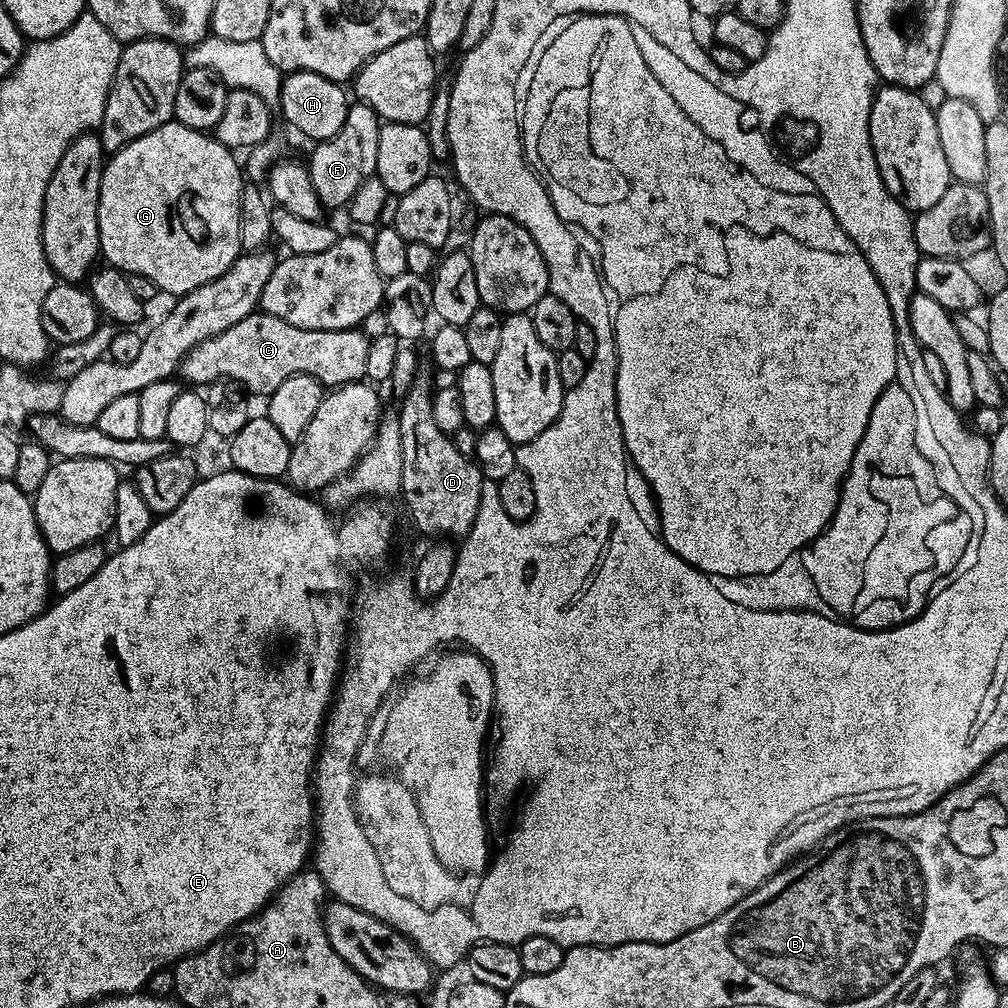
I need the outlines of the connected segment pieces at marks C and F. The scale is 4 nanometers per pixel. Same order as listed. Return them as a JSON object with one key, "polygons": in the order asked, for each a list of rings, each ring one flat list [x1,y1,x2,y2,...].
{"polygons":[[[259,310,251,312,242,322,234,322,230,330,222,330,222,334,214,334,214,338,206,338,206,342,198,342,182,359,178,376,181,381,189,380,189,385,209,386,217,381,232,381,242,387,245,393,257,392,261,398,271,396,286,378,309,376,314,378,325,389,338,388,342,384,355,384,365,379,366,350,369,337,360,333,359,327,346,330,302,330,298,326,290,326,290,322,282,322,282,318,274,318,268,312]],[[352,102,348,105,346,122,334,138,315,145,312,157,306,160,310,182,324,204,325,209,340,208,351,205,356,191,375,173,378,162,378,134,381,119,369,104]]]}

